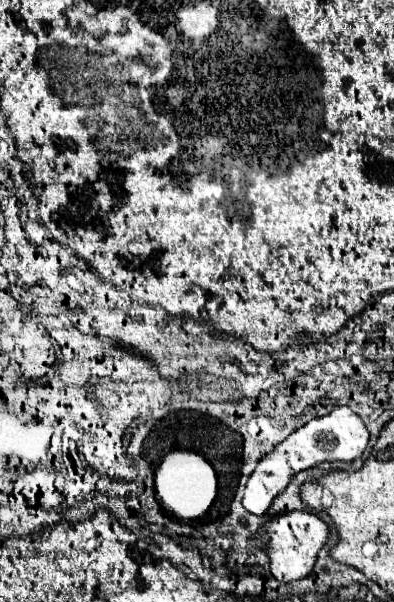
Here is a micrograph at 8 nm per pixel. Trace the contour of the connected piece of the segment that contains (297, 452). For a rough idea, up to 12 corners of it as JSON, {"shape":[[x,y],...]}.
{"shape":[[348,406],[264,456],[242,504],[266,514],[290,480],[358,458],[370,430]]}

